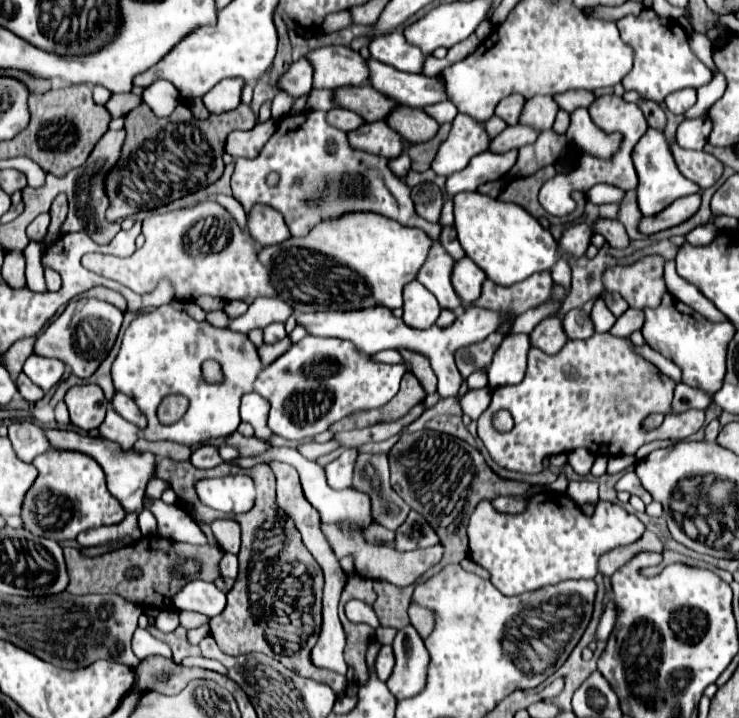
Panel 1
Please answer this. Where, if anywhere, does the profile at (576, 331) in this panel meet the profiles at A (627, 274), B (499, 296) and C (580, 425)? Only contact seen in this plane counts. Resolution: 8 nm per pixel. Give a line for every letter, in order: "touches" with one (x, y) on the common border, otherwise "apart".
A: apart
B: apart
C: touches (581, 338)

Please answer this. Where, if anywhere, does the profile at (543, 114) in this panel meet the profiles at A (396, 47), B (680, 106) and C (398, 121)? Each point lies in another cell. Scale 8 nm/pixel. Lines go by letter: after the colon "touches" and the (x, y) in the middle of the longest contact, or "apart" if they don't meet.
A: apart
B: apart
C: apart

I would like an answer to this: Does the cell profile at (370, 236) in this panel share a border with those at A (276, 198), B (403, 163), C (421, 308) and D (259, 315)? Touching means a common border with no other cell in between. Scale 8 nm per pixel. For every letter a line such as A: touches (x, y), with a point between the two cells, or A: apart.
A: touches (384, 216)
B: apart
C: touches (402, 289)
D: touches (285, 302)

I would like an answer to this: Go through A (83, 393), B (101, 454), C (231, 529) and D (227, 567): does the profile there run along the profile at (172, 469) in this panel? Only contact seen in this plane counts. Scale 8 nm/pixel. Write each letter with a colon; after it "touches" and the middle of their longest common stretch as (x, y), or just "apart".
A: apart
B: touches (156, 467)
C: touches (239, 528)
D: touches (237, 566)

